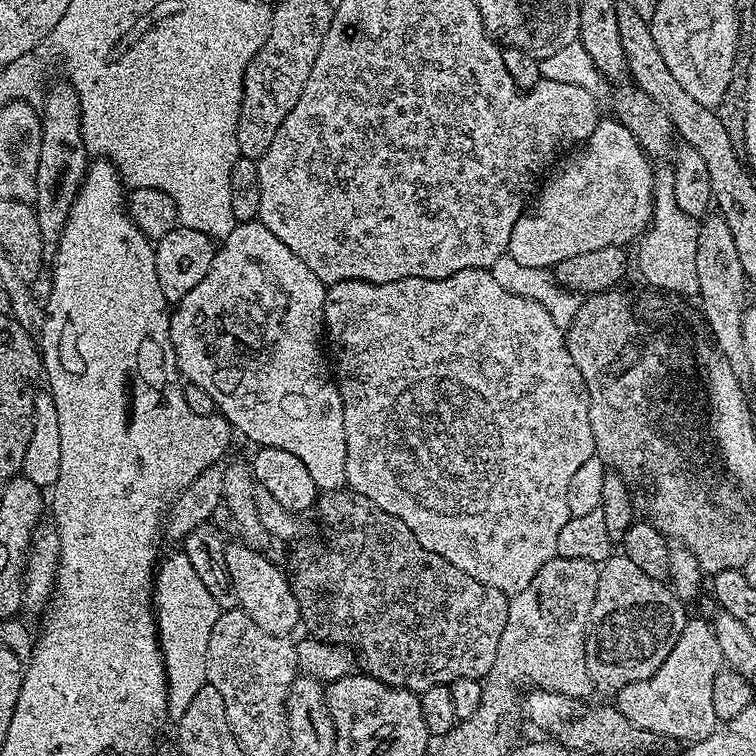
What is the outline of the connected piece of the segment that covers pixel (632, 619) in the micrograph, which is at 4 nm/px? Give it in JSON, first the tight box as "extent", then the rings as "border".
{"extent":[586,554,686,690],"border":[[[613,554],[599,565],[598,594],[594,606],[590,610],[588,637],[586,638],[586,668],[590,670],[590,678],[597,689],[612,688],[619,690],[630,686],[630,682],[638,682],[642,678],[650,678],[662,662],[674,650],[674,642],[682,634],[686,623],[685,605],[664,580],[655,580],[646,574],[646,570],[638,570],[630,557]]]}

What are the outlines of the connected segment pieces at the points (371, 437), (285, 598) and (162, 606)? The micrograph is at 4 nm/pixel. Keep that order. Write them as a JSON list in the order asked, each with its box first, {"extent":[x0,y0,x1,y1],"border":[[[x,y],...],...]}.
[{"extent":[324,268,596,594],"border":[[[482,268],[462,270],[458,274],[447,276],[441,280],[406,278],[405,280],[395,280],[385,284],[371,284],[365,280],[338,282],[331,285],[324,293],[324,327],[326,329],[326,344],[330,349],[330,360],[334,365],[334,379],[340,391],[342,406],[344,407],[347,487],[351,491],[370,498],[370,502],[374,502],[374,506],[386,510],[386,514],[394,514],[394,518],[402,518],[402,522],[406,522],[406,526],[410,526],[410,530],[416,535],[418,542],[422,542],[422,546],[426,550],[446,558],[446,562],[458,566],[458,570],[466,570],[466,574],[470,574],[470,578],[474,578],[486,586],[494,586],[494,590],[502,590],[509,594],[526,590],[526,586],[530,586],[530,578],[534,578],[534,574],[538,574],[538,570],[542,570],[542,566],[546,566],[546,562],[550,562],[553,556],[556,555],[558,533],[562,530],[562,526],[566,526],[569,517],[568,507],[566,506],[566,490],[570,490],[570,478],[574,478],[574,473],[582,466],[582,462],[586,462],[586,458],[593,456],[596,451],[594,434],[590,430],[588,401],[578,387],[576,367],[568,359],[568,341],[565,329],[557,324],[554,316],[546,314],[546,310],[541,304],[534,302],[530,298],[522,298],[518,294],[510,294],[510,290],[502,290],[502,286],[498,286],[498,282],[494,282],[491,271]]]},{"extent":[226,544,301,636],"border":[[[228,544],[226,550],[226,566],[232,575],[232,585],[236,587],[236,593],[240,599],[239,607],[262,630],[273,632],[276,636],[291,633],[291,628],[301,623],[300,603],[296,597],[296,589],[292,587],[289,577],[280,573],[276,564],[271,564],[260,552],[247,548],[244,544]]]},{"extent":[154,554,221,717],"border":[[[176,554],[169,558],[168,564],[159,565],[158,579],[154,584],[154,615],[156,631],[160,637],[160,651],[164,654],[164,669],[168,671],[168,711],[173,717],[183,715],[207,681],[206,650],[210,646],[210,630],[214,630],[214,622],[220,617],[221,611],[214,598],[210,598],[210,590],[206,590],[206,586],[202,586],[202,581],[198,579],[198,574],[194,574],[190,558]]]}]

